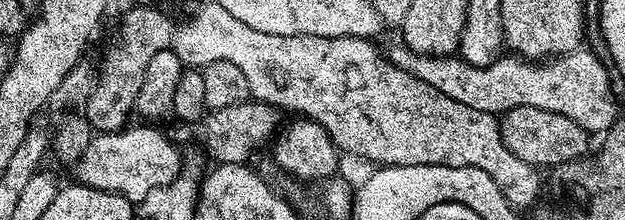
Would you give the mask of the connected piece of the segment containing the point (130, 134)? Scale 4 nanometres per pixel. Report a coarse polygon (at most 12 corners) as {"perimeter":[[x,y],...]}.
{"perimeter":[[153,125],[98,132],[81,185],[137,204],[180,173],[179,147]]}

